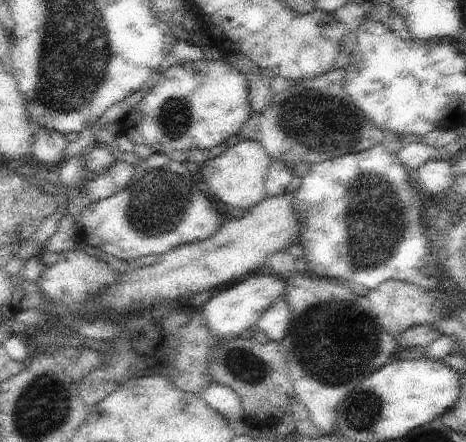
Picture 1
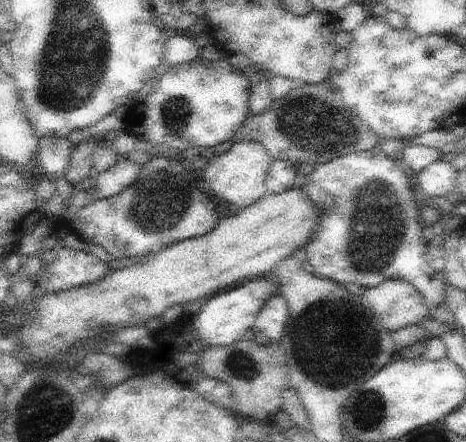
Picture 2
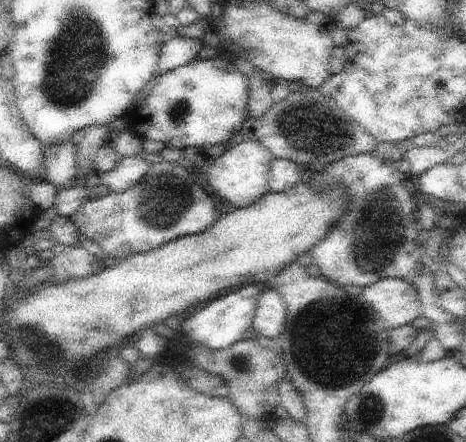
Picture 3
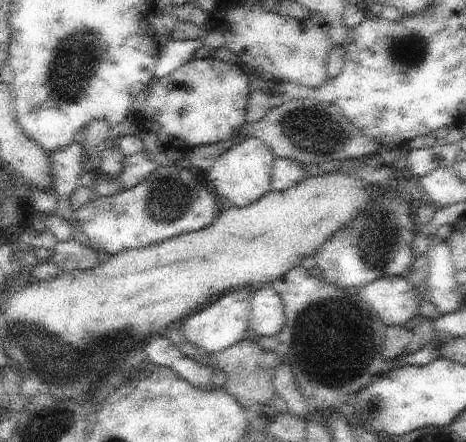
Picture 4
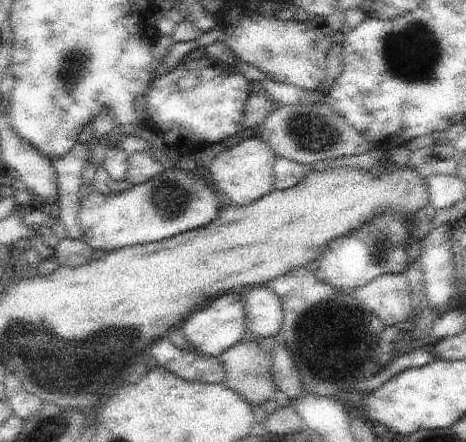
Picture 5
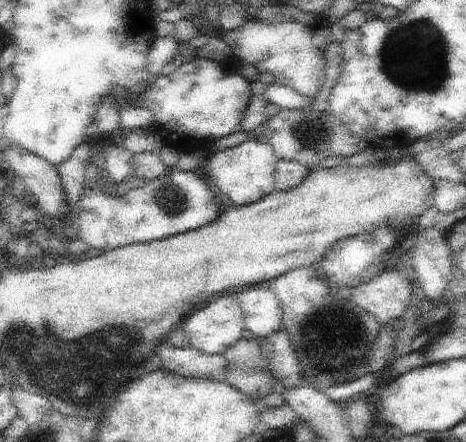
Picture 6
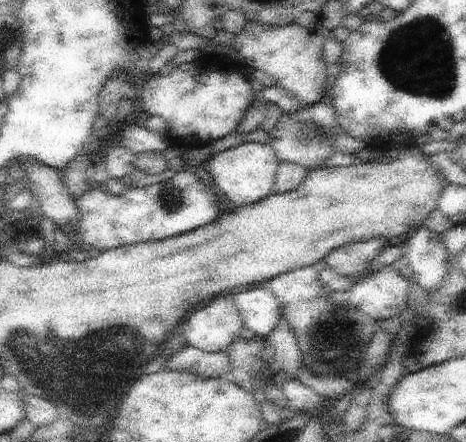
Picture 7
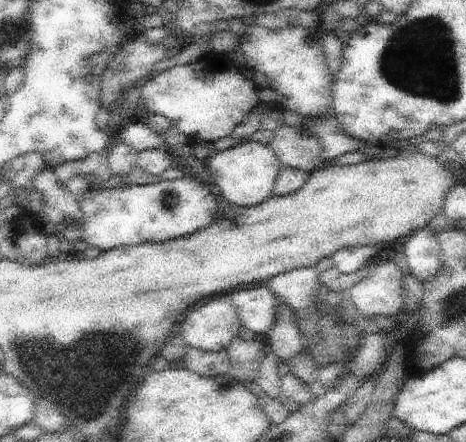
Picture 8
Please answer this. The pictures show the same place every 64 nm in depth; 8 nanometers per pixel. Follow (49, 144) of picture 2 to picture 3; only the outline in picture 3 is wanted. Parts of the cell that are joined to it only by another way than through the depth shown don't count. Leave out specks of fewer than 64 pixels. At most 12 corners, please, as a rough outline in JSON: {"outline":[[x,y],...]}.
{"outline":[[78,145],[43,146],[44,178],[77,186]]}

